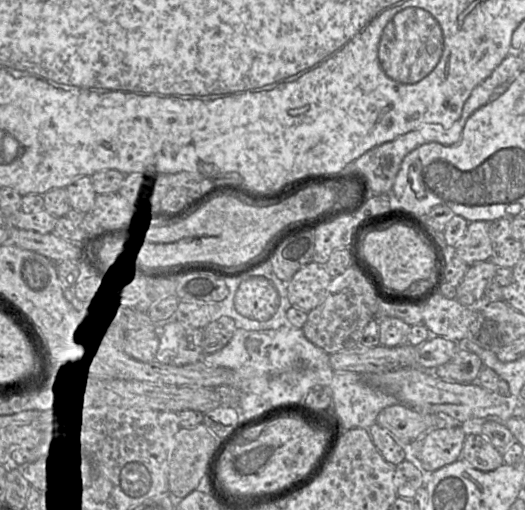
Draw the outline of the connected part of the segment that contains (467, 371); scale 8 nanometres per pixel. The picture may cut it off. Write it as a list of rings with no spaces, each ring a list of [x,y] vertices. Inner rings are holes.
[[[459,349],[447,364],[438,367],[434,373],[447,382],[468,384],[477,382],[482,368],[484,365],[476,354]]]

